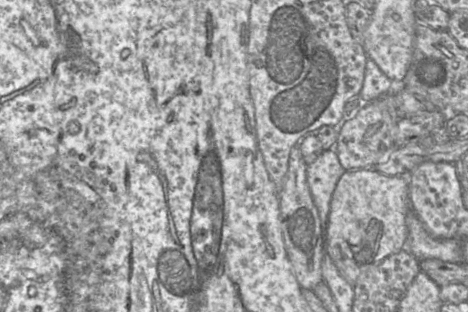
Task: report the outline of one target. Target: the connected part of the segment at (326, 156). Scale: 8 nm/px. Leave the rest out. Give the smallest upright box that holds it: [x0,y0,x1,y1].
[307,149,345,242]

